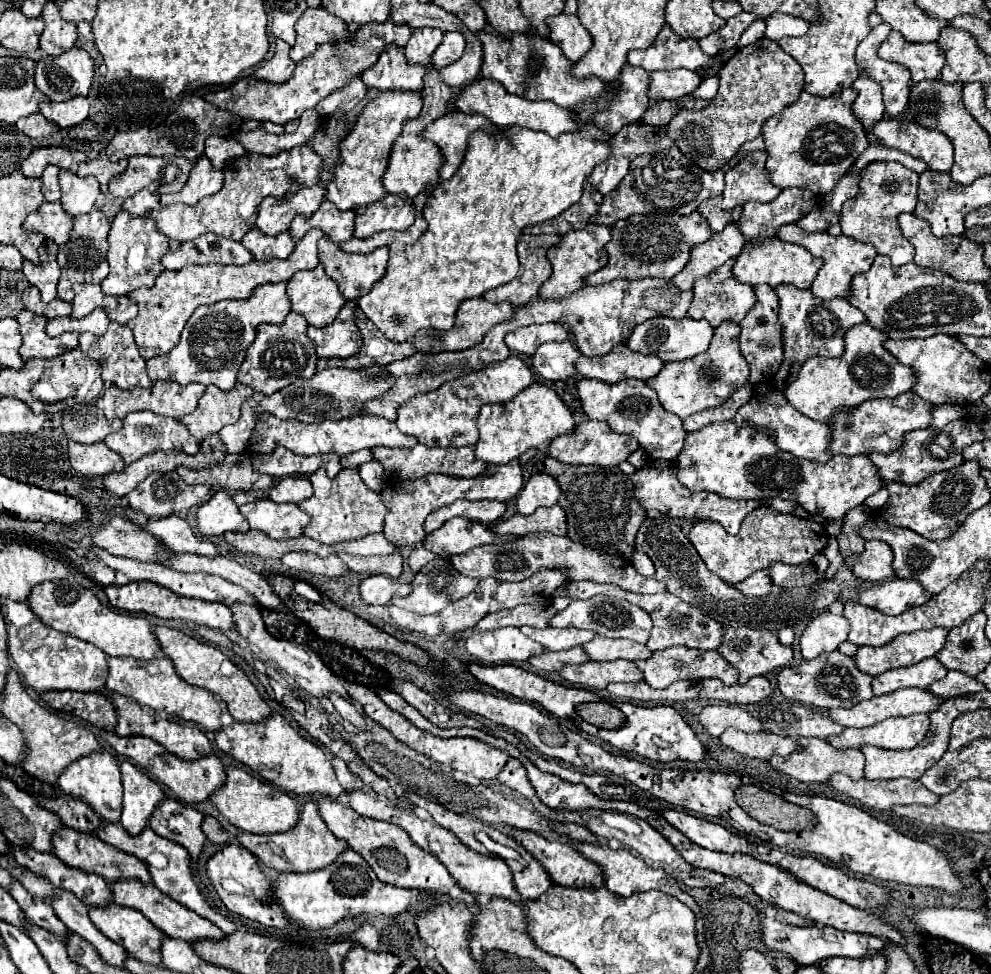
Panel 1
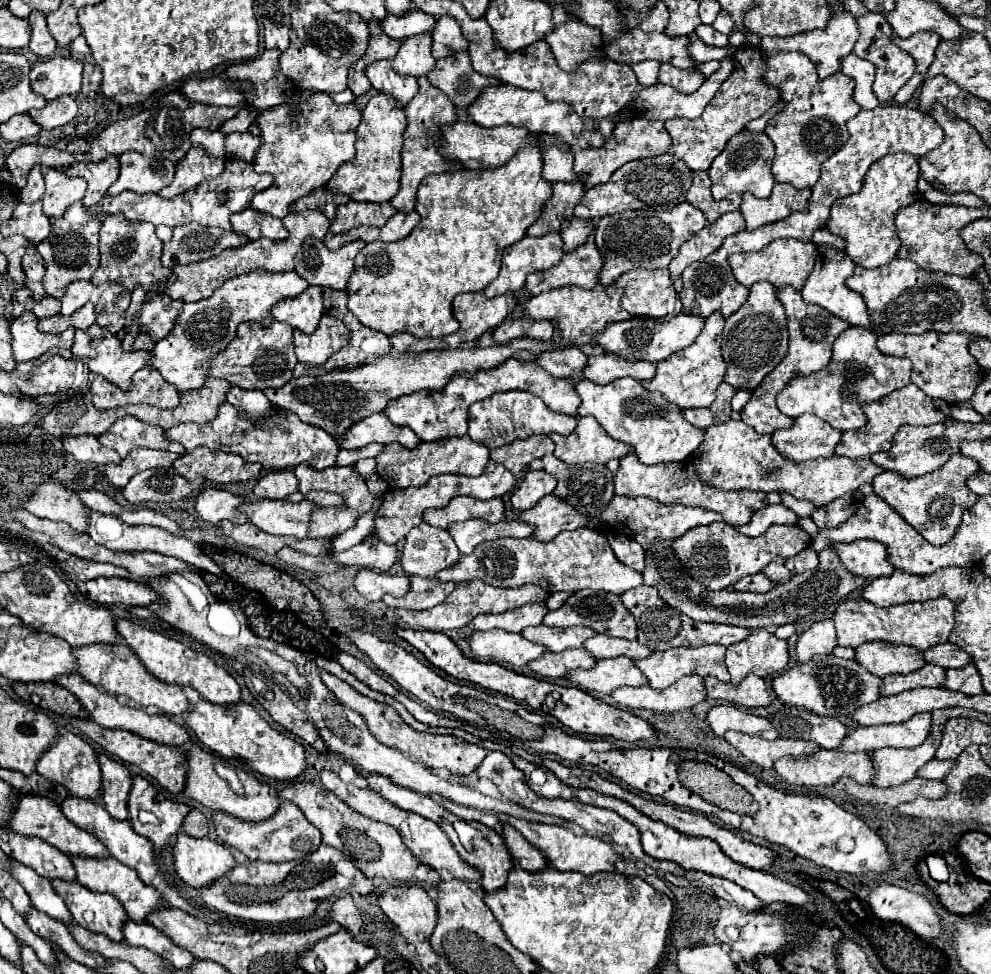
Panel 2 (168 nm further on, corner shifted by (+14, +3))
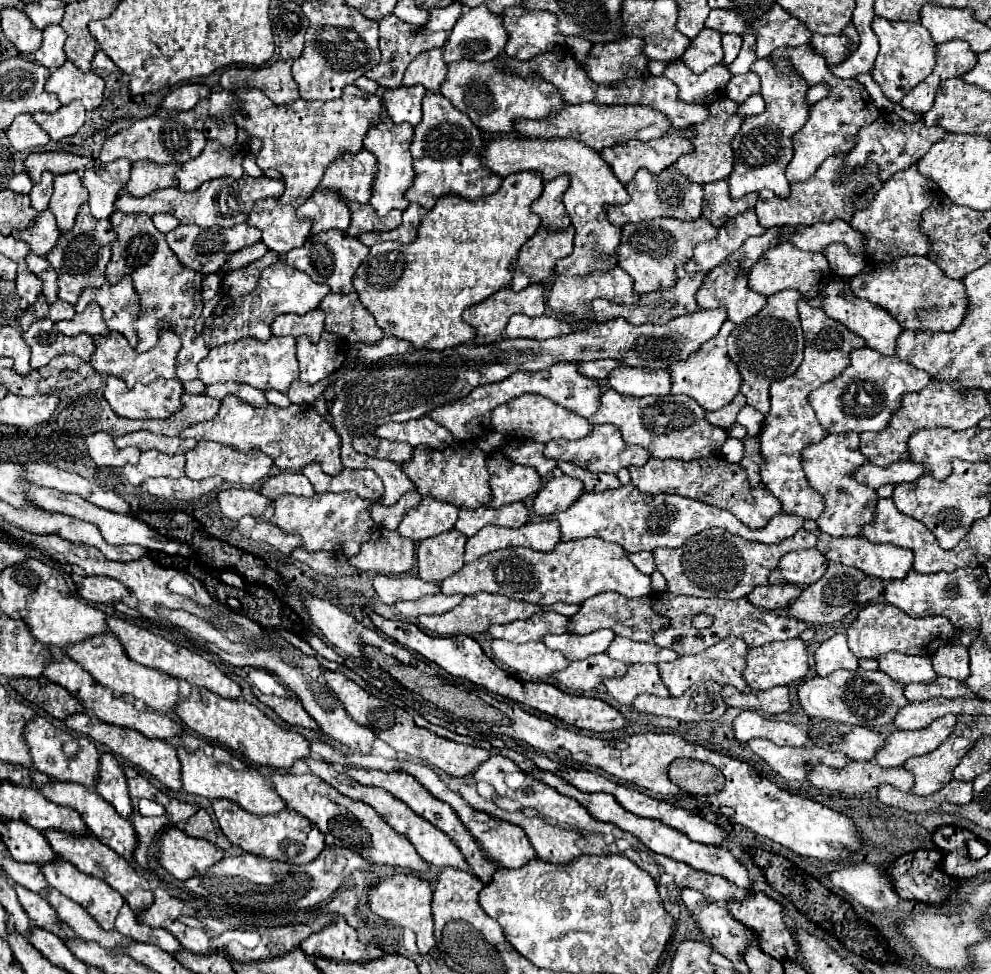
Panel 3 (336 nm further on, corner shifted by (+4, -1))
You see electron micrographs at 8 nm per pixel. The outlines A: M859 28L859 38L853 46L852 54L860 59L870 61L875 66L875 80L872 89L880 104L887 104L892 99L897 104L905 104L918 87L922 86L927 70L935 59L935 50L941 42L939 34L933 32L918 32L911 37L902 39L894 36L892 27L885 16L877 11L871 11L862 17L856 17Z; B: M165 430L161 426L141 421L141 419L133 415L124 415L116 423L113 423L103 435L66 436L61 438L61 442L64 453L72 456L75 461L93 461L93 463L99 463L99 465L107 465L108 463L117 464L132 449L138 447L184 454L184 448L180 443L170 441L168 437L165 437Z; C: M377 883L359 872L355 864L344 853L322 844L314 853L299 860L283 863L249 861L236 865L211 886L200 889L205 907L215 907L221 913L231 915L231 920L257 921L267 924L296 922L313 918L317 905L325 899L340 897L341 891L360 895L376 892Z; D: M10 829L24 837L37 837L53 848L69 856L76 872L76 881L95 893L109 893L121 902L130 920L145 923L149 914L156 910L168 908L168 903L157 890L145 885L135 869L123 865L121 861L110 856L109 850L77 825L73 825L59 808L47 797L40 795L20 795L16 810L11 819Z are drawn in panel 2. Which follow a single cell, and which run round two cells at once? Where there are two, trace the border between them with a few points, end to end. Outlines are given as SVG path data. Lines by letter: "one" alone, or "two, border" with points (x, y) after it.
A: two, border (893, 35), (891, 40), (912, 58), (915, 65), (913, 73), (894, 94), (894, 98)
B: two, border (98, 436), (97, 439), (104, 446), (112, 448), (121, 458)
C: one
D: two, border (109, 856), (106, 858), (72, 856), (70, 858)

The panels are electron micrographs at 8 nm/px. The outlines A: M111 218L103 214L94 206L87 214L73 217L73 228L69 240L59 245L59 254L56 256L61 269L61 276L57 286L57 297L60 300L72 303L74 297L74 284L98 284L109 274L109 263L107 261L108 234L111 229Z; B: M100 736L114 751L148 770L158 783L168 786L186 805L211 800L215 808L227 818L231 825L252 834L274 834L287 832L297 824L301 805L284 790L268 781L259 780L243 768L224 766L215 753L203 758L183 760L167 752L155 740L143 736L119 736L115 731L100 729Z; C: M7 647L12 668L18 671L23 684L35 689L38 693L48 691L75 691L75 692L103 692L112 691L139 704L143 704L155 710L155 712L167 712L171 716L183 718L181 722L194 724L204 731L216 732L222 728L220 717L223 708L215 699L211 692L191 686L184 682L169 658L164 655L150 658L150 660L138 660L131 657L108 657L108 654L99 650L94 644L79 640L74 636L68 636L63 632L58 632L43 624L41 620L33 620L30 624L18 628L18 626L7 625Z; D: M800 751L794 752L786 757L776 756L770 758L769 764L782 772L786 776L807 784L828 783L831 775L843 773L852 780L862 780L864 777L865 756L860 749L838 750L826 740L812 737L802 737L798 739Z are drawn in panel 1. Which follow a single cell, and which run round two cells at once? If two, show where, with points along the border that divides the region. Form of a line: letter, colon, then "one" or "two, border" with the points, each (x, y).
A: one
B: two, border (224, 766), (225, 779), (208, 799)
C: two, border (108, 657), (106, 660), (107, 674), (103, 680), (103, 687), (105, 689)
D: one

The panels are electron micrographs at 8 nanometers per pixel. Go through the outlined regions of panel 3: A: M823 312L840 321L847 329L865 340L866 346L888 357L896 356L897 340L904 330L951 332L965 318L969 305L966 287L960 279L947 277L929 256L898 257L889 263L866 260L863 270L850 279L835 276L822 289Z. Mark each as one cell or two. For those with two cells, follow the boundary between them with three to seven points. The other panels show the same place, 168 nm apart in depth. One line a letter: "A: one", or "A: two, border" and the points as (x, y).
A: two, border (848, 279), (848, 287), (853, 294), (884, 308), (904, 329)

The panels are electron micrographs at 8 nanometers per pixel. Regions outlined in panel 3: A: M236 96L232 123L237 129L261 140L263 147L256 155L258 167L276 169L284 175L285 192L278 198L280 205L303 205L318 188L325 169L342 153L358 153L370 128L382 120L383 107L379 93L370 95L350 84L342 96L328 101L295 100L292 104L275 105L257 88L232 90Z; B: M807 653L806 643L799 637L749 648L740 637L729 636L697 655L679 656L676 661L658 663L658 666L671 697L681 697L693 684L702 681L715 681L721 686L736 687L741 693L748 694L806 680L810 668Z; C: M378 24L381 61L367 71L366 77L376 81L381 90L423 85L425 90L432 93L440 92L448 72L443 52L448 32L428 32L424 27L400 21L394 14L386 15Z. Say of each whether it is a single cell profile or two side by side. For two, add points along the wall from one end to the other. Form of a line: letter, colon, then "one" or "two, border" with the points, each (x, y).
A: one
B: two, border (750, 648), (746, 653), (746, 665), (742, 670), (742, 677), (751, 691)
C: two, border (442, 51), (439, 48), (431, 48), (421, 52), (404, 70), (401, 79), (402, 85)

